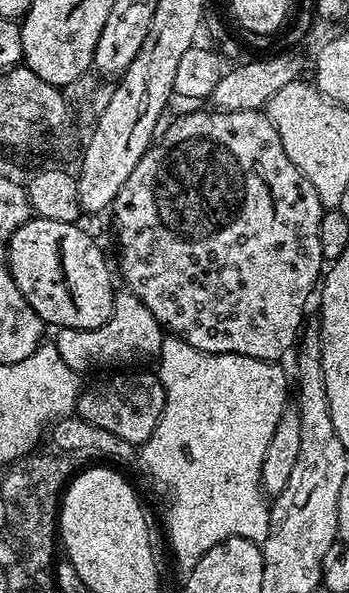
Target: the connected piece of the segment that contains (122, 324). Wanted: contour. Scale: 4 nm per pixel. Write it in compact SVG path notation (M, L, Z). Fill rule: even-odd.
M126 290L116 291L115 305L110 318L99 328L93 330L77 330L76 328L60 328L54 333L53 343L57 346L57 354L65 358L65 366L69 366L76 374L91 372L94 368L111 368L116 366L135 366L138 360L158 357L164 328L149 314L149 306L141 302Z

